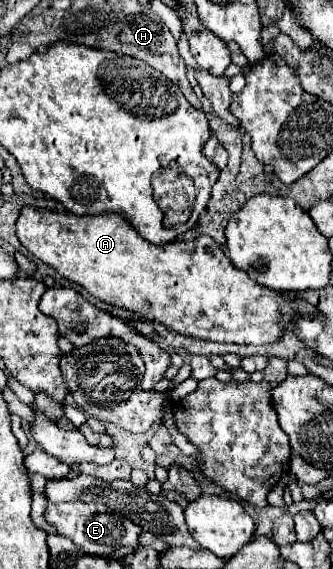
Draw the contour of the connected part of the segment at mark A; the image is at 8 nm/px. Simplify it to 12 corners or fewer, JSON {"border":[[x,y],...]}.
{"border":[[23,207],[17,237],[93,297],[187,337],[271,345],[313,305],[209,235]]}

